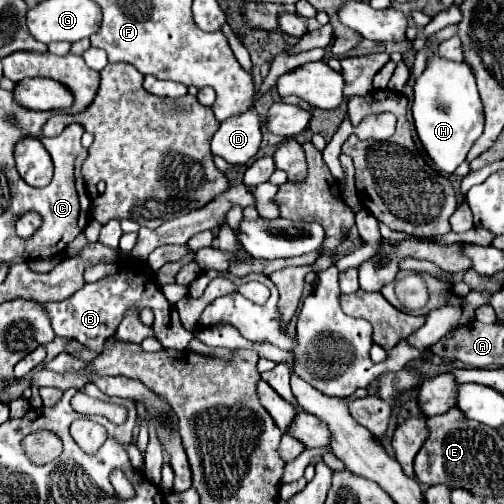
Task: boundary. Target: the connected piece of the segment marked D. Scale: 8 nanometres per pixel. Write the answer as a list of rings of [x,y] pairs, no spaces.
[[[257,109],[233,115],[221,121],[211,139],[213,155],[223,157],[231,165],[241,165],[253,159],[261,145],[261,117]]]

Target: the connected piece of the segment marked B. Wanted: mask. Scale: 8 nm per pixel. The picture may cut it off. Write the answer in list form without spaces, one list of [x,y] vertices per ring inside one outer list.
[[[125,259],[125,261],[119,261],[117,265],[119,265],[119,271],[115,275],[103,277],[95,283],[85,283],[69,299],[47,305],[47,313],[49,313],[55,335],[77,339],[79,343],[87,345],[89,349],[101,351],[103,341],[117,331],[119,323],[123,321],[123,317],[129,309],[141,311],[141,309],[149,307],[149,309],[153,309],[153,315],[155,315],[153,329],[167,329],[167,337],[161,337],[161,339],[167,339],[167,341],[161,341],[163,347],[179,349],[179,351],[187,349],[187,343],[193,339],[193,333],[187,333],[183,329],[175,305],[171,305],[165,299],[165,295],[161,293],[159,285],[153,281],[153,277],[145,269],[145,265],[141,265],[139,259],[135,259],[133,263]]]

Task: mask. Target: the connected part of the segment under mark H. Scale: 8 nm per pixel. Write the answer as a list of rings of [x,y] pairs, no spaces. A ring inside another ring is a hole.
[[[435,53],[429,61],[425,71],[415,79],[413,85],[415,99],[413,99],[413,119],[417,135],[435,161],[437,169],[443,175],[451,175],[467,157],[473,143],[483,133],[483,103],[477,91],[475,75],[467,63],[457,63],[441,57]]]

